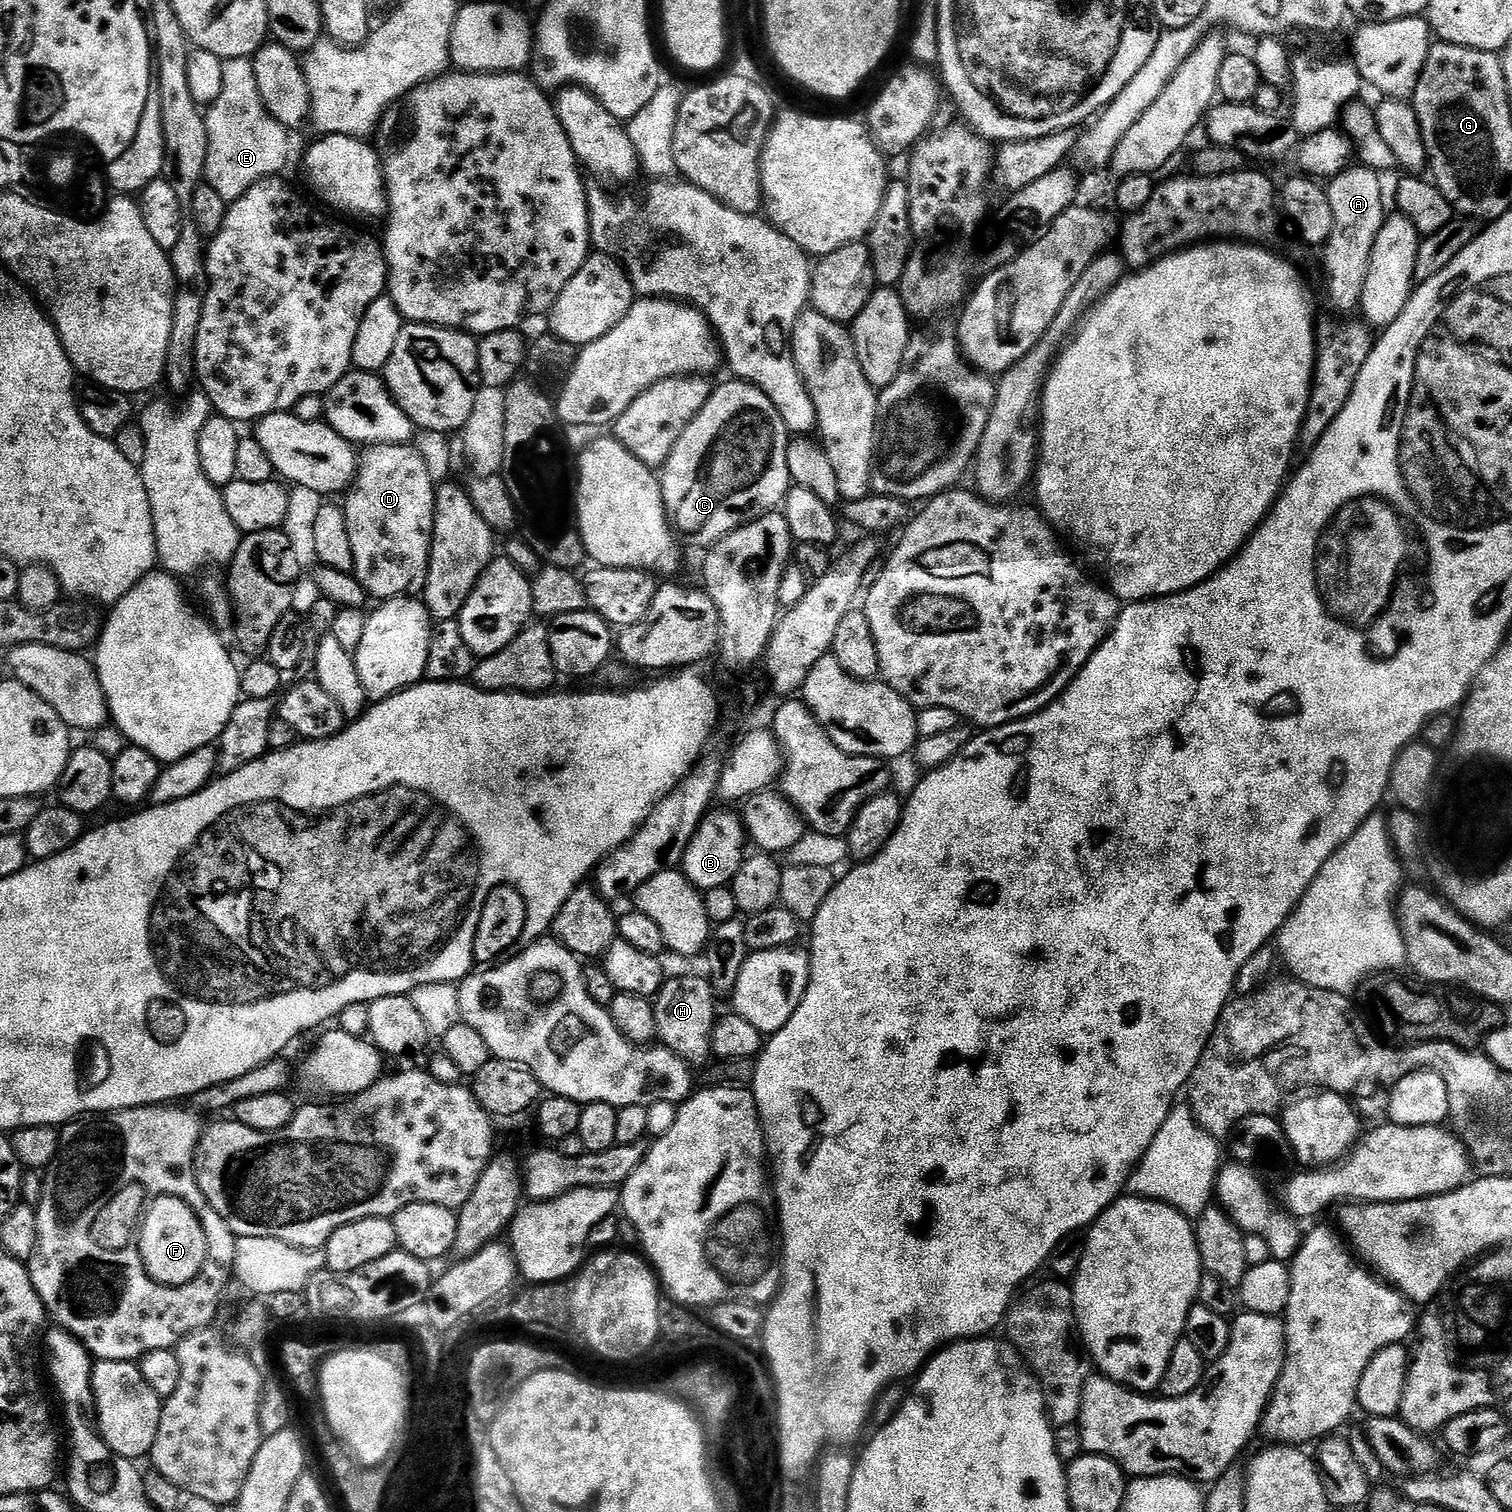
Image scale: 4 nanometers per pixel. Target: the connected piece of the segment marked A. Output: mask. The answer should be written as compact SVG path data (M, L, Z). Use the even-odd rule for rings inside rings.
M1349 166L1344 172L1338 173L1337 176L1332 177L1327 181L1326 191L1330 198L1330 211L1334 218L1334 228L1328 239L1328 243L1323 245L1322 252L1324 252L1324 272L1328 275L1328 300L1340 312L1356 312L1362 302L1362 290L1366 286L1366 274L1370 274L1370 253L1374 251L1374 238L1378 238L1378 230L1382 230L1386 219L1386 211L1384 212L1384 192L1380 189L1381 177L1377 173L1371 172L1368 168L1363 166Z

